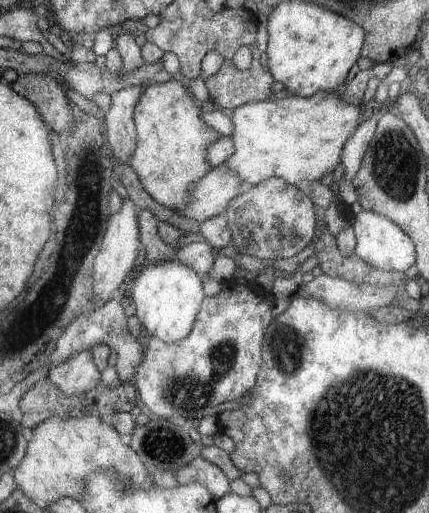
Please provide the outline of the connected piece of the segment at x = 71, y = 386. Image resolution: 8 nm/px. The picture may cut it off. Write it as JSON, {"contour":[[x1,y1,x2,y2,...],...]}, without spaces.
{"contour":[[82,350,60,364,50,367,48,379,66,396,82,396,100,383,100,373,90,350]]}

